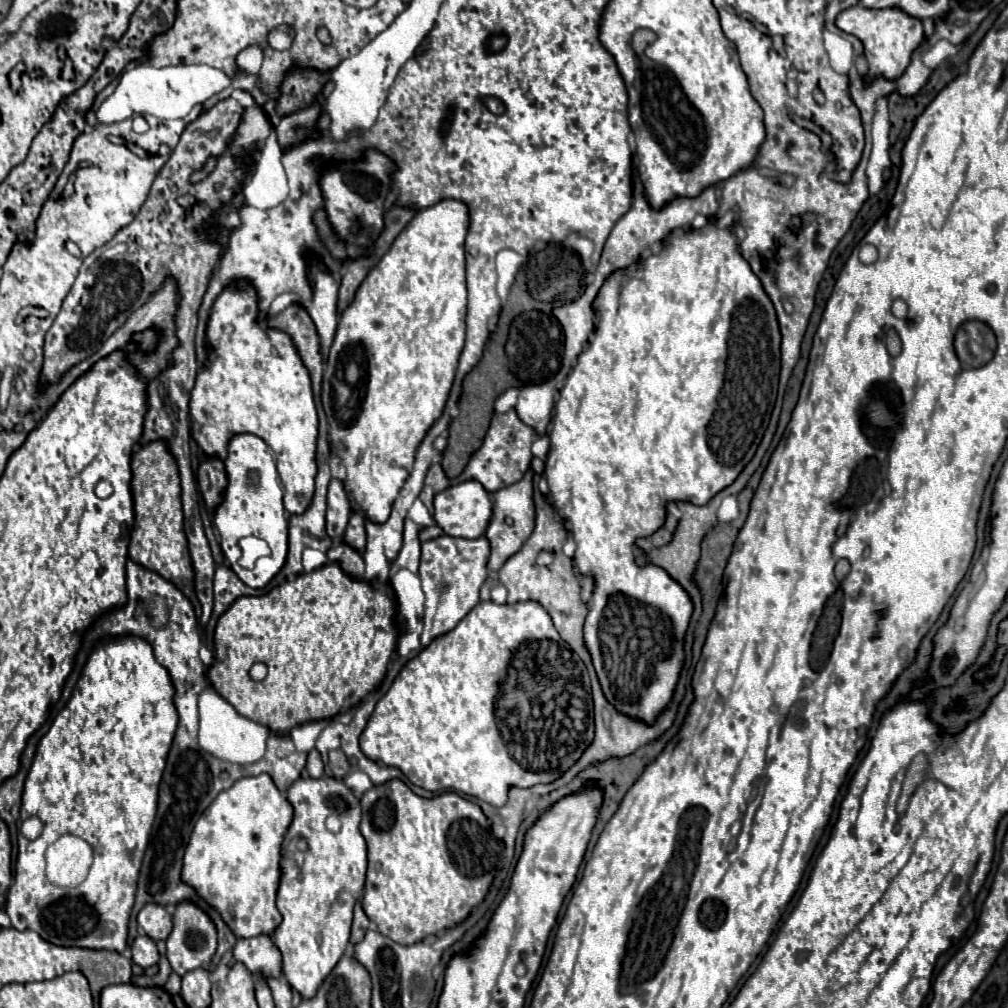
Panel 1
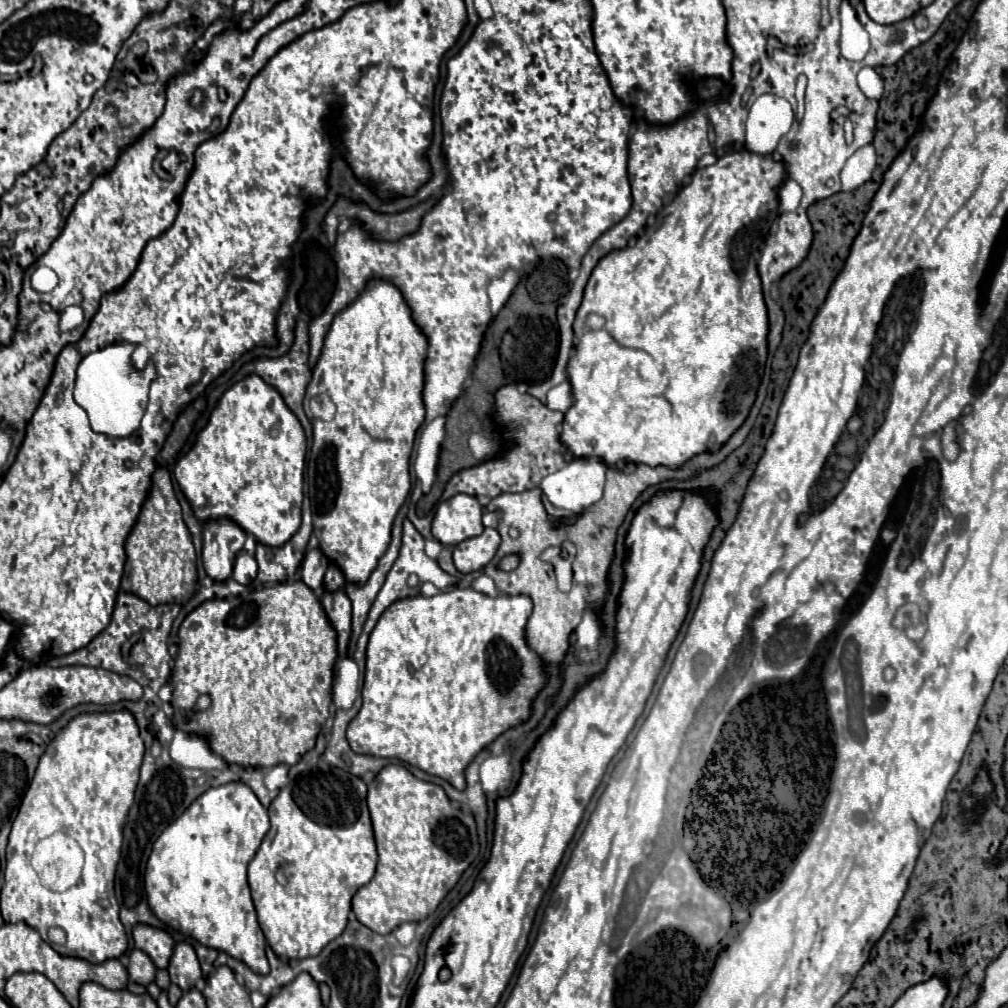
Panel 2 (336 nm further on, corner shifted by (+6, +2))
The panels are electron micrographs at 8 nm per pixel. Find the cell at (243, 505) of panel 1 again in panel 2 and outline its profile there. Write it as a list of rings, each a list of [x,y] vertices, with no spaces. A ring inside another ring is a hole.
[[[241,550],[237,554],[237,558],[235,558],[231,578],[237,580],[239,584],[249,584],[251,580],[255,580],[255,576],[257,576],[257,560],[255,560],[255,556]]]

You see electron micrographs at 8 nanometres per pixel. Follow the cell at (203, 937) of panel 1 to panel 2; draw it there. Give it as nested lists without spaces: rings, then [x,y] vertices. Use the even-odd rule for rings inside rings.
[[[179,942],[175,946],[167,972],[171,976],[171,982],[175,982],[183,992],[195,986],[195,982],[201,978],[201,968],[191,944]]]

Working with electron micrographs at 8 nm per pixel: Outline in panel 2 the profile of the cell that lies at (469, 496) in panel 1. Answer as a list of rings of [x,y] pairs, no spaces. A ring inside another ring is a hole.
[[[457,494],[441,502],[433,518],[433,536],[443,546],[457,546],[483,532],[483,506],[475,496]]]

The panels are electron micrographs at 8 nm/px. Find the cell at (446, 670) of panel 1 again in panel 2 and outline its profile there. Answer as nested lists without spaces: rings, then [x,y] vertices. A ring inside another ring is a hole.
[[[465,588],[465,590],[453,590],[453,592],[439,592],[437,596],[413,596],[409,600],[401,600],[401,604],[393,604],[393,608],[387,608],[381,614],[381,620],[375,624],[371,636],[369,636],[369,644],[367,644],[367,670],[365,670],[365,684],[361,690],[363,696],[363,706],[359,710],[359,714],[355,716],[355,720],[349,724],[347,728],[347,740],[349,746],[357,752],[357,754],[371,754],[371,756],[379,756],[379,758],[399,758],[401,762],[407,762],[427,774],[439,776],[447,782],[451,782],[457,790],[465,790],[467,782],[465,782],[465,768],[473,762],[473,758],[487,748],[491,742],[495,742],[495,738],[499,738],[503,732],[507,732],[509,728],[515,728],[519,724],[523,724],[523,718],[529,716],[529,708],[535,700],[535,694],[539,692],[537,686],[541,686],[541,656],[529,648],[527,644],[527,620],[531,616],[533,610],[533,602],[529,596],[485,596],[473,588]],[[499,644],[503,648],[503,652],[517,652],[517,656],[521,656],[521,670],[531,670],[531,680],[521,680],[521,684],[517,684],[517,688],[513,692],[509,692],[509,696],[501,696],[501,692],[497,692],[497,688],[493,688],[493,680],[489,680],[489,656],[493,656],[493,646]]]

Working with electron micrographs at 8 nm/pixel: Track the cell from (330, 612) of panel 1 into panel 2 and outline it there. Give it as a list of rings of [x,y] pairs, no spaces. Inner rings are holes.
[[[301,580],[297,582],[281,582],[281,584],[273,584],[273,586],[263,586],[259,590],[251,590],[245,592],[241,596],[229,596],[225,600],[207,600],[205,604],[201,604],[199,608],[195,608],[181,624],[179,628],[179,652],[175,656],[175,668],[173,668],[173,676],[171,676],[171,686],[173,686],[173,700],[171,706],[175,710],[175,726],[185,730],[185,732],[197,732],[203,734],[213,752],[217,752],[225,762],[233,762],[233,764],[241,764],[241,766],[275,766],[275,764],[295,764],[297,760],[301,760],[301,756],[305,752],[309,752],[315,746],[315,738],[319,734],[319,728],[325,724],[325,720],[331,714],[331,704],[333,704],[333,670],[335,670],[335,662],[337,662],[337,632],[331,624],[331,620],[327,618],[325,610],[321,608],[319,598],[315,596],[315,592]],[[201,694],[209,694],[211,696],[211,706],[207,710],[195,710],[195,702]]]

